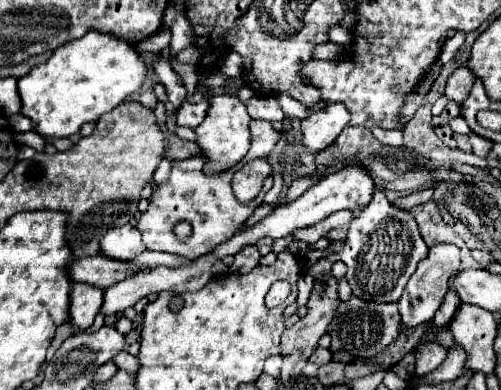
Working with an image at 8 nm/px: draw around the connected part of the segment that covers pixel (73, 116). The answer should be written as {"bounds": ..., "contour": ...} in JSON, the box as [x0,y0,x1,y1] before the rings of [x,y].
{"bounds":[18,30,148,138],"contour":[[[96,30],[78,40],[62,44],[40,66],[18,80],[22,114],[32,120],[34,132],[50,138],[76,134],[82,124],[98,122],[120,102],[138,92],[146,80],[148,66],[132,42]]]}

